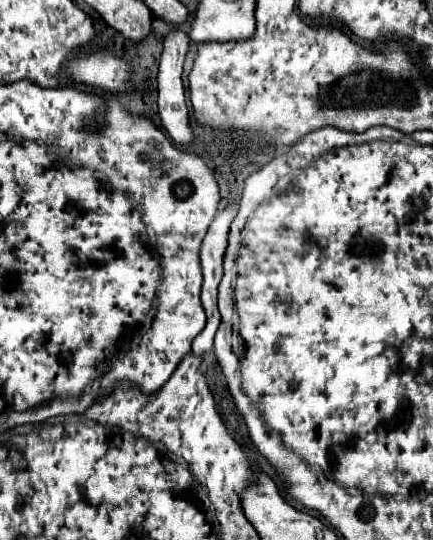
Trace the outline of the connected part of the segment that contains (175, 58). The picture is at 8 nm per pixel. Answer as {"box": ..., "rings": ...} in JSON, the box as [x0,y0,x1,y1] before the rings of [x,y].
{"box":[157,30,193,144],"rings":[[[171,30],[163,38],[163,52],[161,52],[159,76],[157,76],[157,82],[159,82],[159,116],[161,116],[161,122],[175,144],[189,144],[193,140],[193,132],[189,126],[189,112],[187,112],[187,104],[185,104],[185,88],[183,88],[183,80],[181,80],[183,60],[185,60],[185,54],[189,50],[189,42],[191,40],[183,30]]]}

